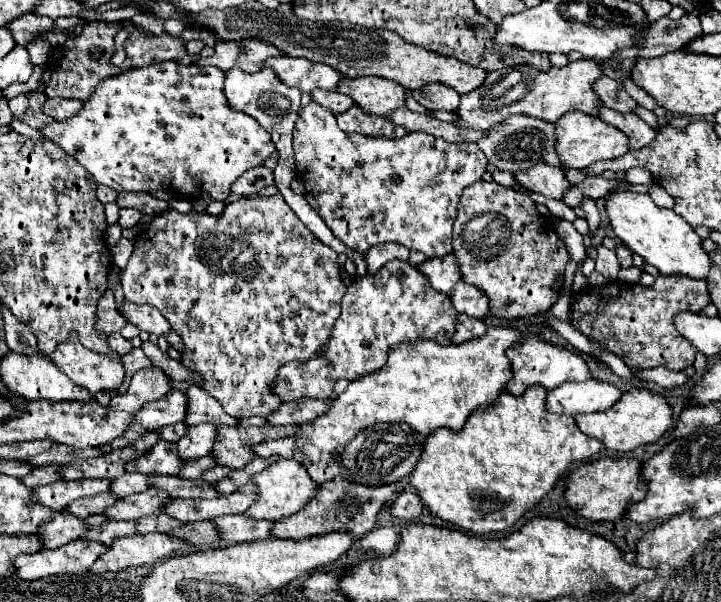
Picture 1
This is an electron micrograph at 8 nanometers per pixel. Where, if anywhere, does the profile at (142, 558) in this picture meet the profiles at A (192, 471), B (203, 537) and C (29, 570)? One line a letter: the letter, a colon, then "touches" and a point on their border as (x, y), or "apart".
A: apart
B: touches (181, 539)
C: touches (93, 562)

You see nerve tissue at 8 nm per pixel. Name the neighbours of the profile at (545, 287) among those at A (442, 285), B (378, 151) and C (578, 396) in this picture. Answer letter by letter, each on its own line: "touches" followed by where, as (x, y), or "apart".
A: touches (457, 263)
B: touches (457, 212)
C: apart

